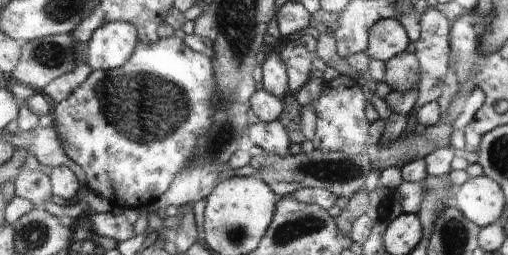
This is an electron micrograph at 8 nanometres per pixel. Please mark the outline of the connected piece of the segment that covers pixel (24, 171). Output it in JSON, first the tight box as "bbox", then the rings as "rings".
{"bbox":[16,164,55,208],"rings":[[[23,164],[20,168],[16,181],[16,193],[19,197],[31,201],[35,208],[45,208],[55,196],[51,176],[43,171],[35,172],[27,164]]]}

